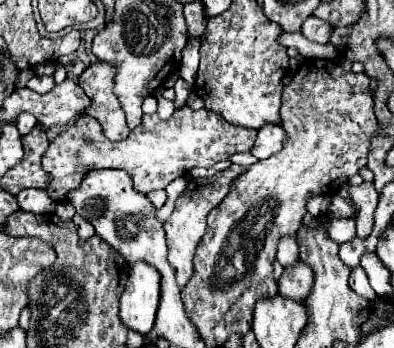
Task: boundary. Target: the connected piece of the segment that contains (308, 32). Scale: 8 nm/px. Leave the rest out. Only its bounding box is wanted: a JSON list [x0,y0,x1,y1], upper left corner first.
[300,16,332,44]

